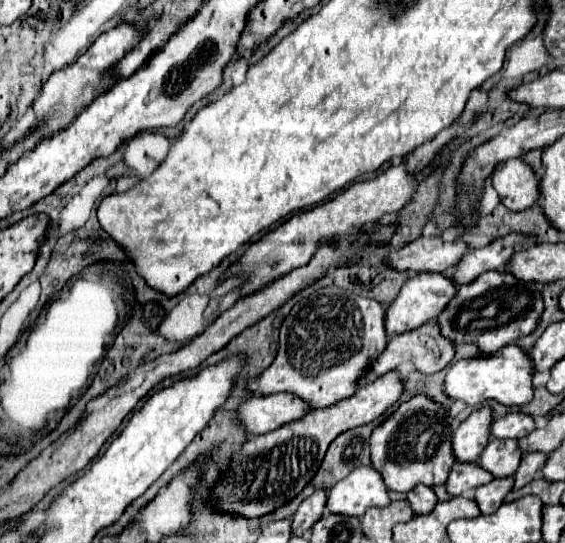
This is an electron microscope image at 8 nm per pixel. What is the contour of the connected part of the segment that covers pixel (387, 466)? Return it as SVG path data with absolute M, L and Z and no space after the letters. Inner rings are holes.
M420 393L420 397L400 403L400 407L384 423L380 423L370 437L372 467L382 473L386 487L408 493L420 483L430 487L444 485L456 463L454 451L450 449L450 437L454 433L452 423L454 417L428 395Z

